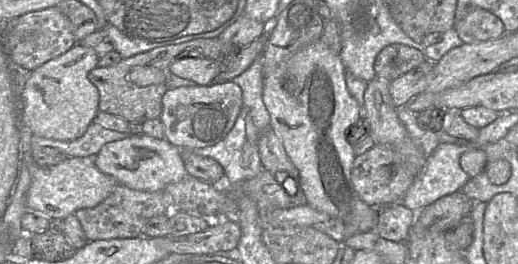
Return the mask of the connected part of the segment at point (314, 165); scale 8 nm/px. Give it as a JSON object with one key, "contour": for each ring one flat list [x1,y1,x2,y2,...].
{"contour":[[318,40,295,53,270,75,263,77,262,98,270,116,270,128,280,138,287,156,299,173,298,183,310,207,343,220,365,233,375,230,379,211,363,202,354,191,351,170,356,155,347,140,351,126,363,119,363,106,350,95,346,69,339,53]]}

